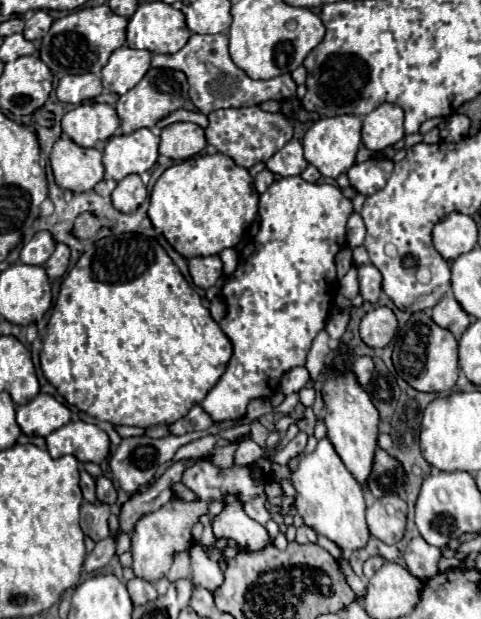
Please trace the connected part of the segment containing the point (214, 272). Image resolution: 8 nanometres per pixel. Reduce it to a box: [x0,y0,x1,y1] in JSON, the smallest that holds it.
[188,256,222,288]

